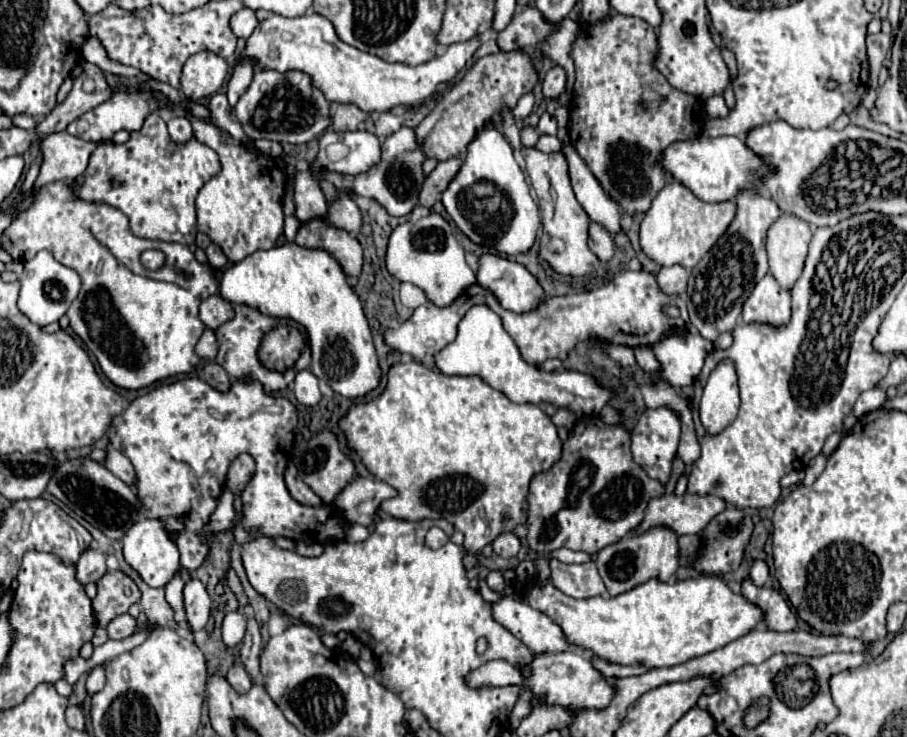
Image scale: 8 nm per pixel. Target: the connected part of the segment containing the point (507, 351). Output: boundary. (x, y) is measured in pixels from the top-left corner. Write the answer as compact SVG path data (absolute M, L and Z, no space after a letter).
M473 305L459 323L459 333L453 343L435 355L437 367L445 375L477 375L493 389L503 391L513 403L551 403L569 409L577 417L599 415L611 393L599 387L589 375L577 371L547 373L537 365L529 365L519 355L517 345L501 325L501 317L487 305Z

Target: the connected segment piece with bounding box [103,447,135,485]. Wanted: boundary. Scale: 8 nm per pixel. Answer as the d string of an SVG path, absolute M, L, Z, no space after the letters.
M107 447L107 457L103 463L115 477L119 477L123 483L133 485L135 483L135 471L131 467L131 461L117 449L109 449Z

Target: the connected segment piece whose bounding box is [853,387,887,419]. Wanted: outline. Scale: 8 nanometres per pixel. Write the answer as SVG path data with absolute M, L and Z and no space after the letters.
M869 389L869 391L863 391L859 395L859 399L855 401L853 405L853 415L859 419L863 415L867 415L869 411L875 411L875 409L881 409L885 405L887 397L885 397L885 391L883 389Z

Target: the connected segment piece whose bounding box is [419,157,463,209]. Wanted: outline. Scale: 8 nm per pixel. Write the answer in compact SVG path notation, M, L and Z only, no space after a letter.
M447 159L447 161L439 161L437 167L425 177L421 191L419 191L419 205L431 209L435 205L435 201L441 197L441 193L445 191L445 187L449 185L449 181L455 177L455 173L461 167L461 159Z

